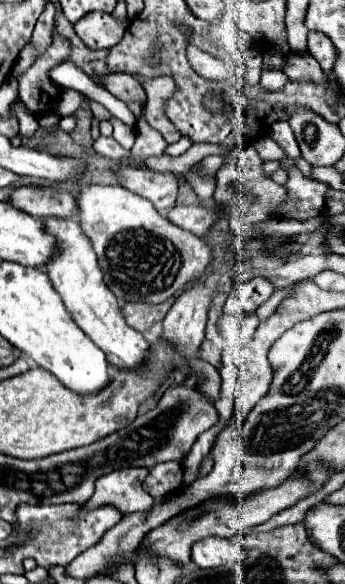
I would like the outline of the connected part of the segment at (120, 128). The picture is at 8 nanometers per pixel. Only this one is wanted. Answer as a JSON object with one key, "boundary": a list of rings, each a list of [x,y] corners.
{"boundary":[[[110,117],[110,123],[112,123],[112,127],[114,127],[112,137],[120,143],[120,147],[130,149],[130,147],[132,147],[132,143],[134,143],[134,129],[132,129],[132,127],[128,127],[126,123],[122,123],[122,121],[120,121],[120,119],[116,119],[116,117]]]}

